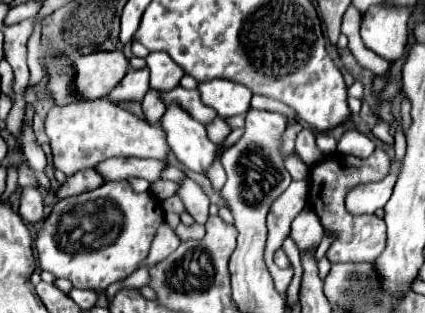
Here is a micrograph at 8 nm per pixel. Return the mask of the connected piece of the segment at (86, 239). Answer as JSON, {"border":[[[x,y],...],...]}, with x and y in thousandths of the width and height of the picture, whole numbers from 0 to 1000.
{"border":[[[252,578],[219,610],[144,636],[125,661],[82,751],[87,827],[101,866],[162,891],[172,917],[247,936],[261,904],[322,866],[379,712],[384,668],[365,623],[318,617],[299,578]]]}

